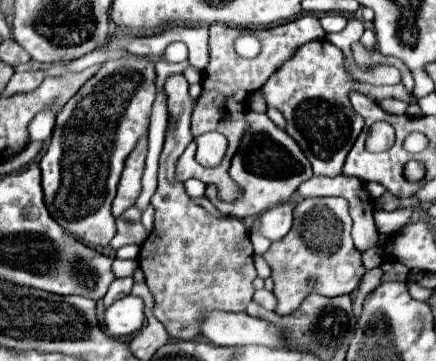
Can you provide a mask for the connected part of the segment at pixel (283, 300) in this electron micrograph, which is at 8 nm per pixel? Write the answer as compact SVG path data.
M305 198L293 210L293 228L289 234L273 242L271 248L263 254L273 274L273 294L277 296L277 314L287 316L293 314L301 302L311 294L307 280L309 276L317 276L317 294L335 298L343 294L351 294L361 276L365 274L365 266L361 262L361 252L353 246L351 238L353 220L349 216L347 200L343 198Z

